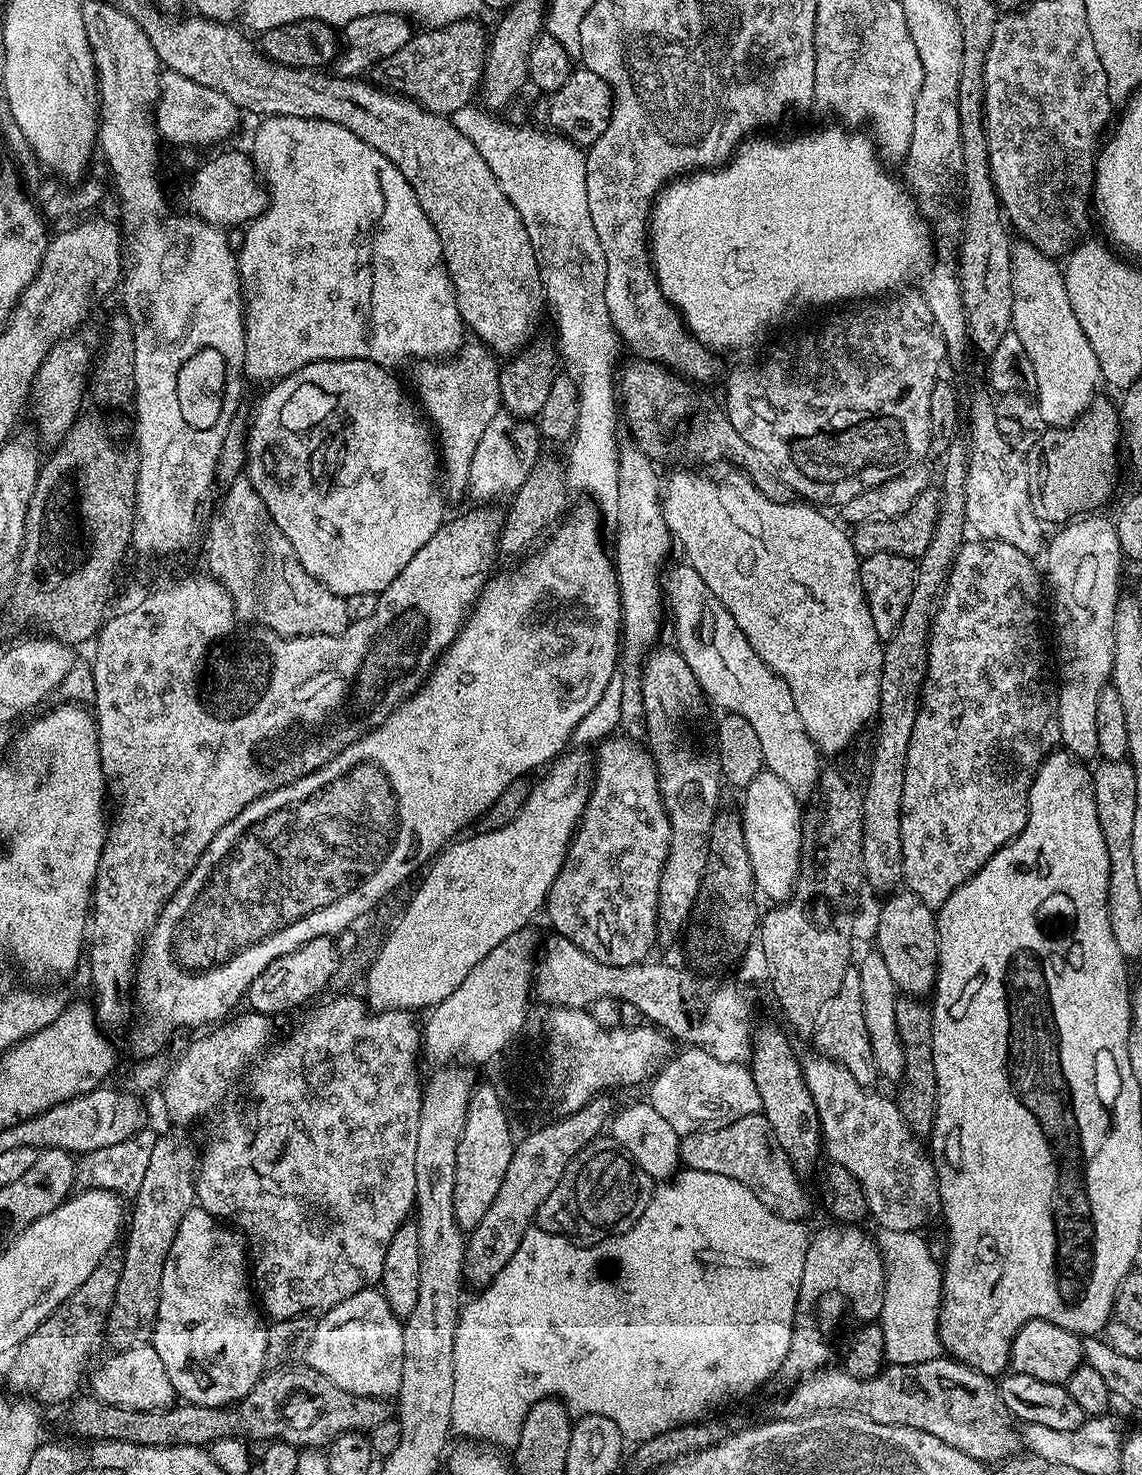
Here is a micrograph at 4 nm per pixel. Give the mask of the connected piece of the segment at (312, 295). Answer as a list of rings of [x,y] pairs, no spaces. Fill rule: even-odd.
[[[270,116],[259,121],[256,137],[252,140],[250,156],[256,165],[259,179],[267,185],[268,206],[243,229],[244,241],[238,244],[238,267],[242,289],[244,315],[244,374],[249,381],[268,380],[275,382],[296,372],[302,366],[319,360],[369,360],[386,369],[395,369],[399,360],[416,362],[448,358],[459,352],[460,345],[466,340],[466,325],[460,316],[456,291],[452,289],[452,280],[448,277],[448,267],[444,265],[444,251],[438,234],[426,218],[418,198],[402,178],[402,174],[374,146],[362,142],[358,134],[350,134],[342,126],[329,120],[307,120],[297,116]]]

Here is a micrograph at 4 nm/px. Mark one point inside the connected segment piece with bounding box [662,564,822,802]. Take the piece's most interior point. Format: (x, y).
(731, 673)

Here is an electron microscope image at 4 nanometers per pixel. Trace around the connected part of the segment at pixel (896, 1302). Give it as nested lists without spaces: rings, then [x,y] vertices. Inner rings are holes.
[[[919,1231],[887,1233],[886,1283],[884,1285],[884,1355],[894,1364],[917,1364],[941,1355],[940,1299],[944,1297],[944,1273],[932,1257]]]

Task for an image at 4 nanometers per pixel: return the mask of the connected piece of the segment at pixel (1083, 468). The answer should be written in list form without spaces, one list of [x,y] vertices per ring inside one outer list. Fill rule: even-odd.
[[[1103,398],[1093,402],[1075,424],[1049,427],[1041,435],[1038,451],[1027,457],[1030,506],[1037,518],[1045,525],[1060,526],[1106,503],[1116,488],[1116,448],[1118,452],[1121,444],[1117,405]]]

